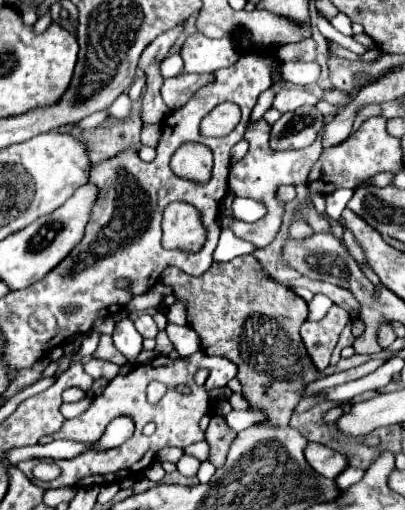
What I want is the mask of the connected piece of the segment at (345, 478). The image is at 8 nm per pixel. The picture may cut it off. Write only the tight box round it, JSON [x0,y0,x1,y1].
[334,467,364,491]

